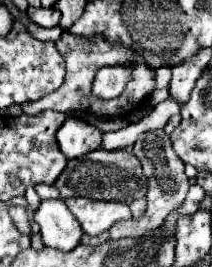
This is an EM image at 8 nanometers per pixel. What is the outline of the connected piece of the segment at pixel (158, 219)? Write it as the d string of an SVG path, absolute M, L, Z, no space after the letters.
M163 129L157 131L145 131L137 137L135 145L133 145L133 153L139 157L145 175L149 177L149 191L147 191L147 211L143 217L139 219L127 219L127 221L119 221L117 225L113 225L109 229L111 239L123 239L123 237L141 237L157 227L163 225L165 217L175 211L177 207L181 207L191 183L189 177L185 175L185 163L175 155L173 147L171 147L171 139Z

